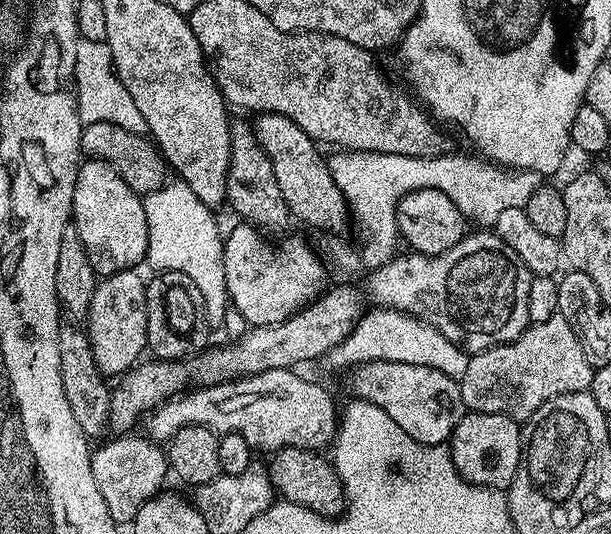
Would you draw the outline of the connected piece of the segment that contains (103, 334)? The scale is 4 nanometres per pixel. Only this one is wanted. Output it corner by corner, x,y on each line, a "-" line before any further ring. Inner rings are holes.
139,270
119,271
113,275
105,275
94,289
94,297
90,301
90,309
86,316
86,332
89,345
92,347
93,359
97,369
104,377
123,376
137,366
140,354
145,354
148,338
146,337
146,289
145,276
140,276

